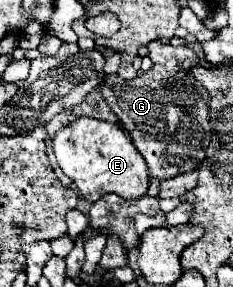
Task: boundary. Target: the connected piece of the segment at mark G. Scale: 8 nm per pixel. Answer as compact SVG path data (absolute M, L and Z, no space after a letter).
M150 42L148 50L154 62L152 70L142 72L142 76L134 80L106 76L102 94L144 156L150 176L166 180L196 168L204 160L204 152L210 144L210 94L188 74L188 70L198 64L190 48Z

